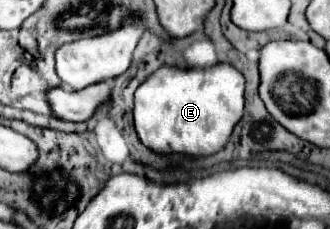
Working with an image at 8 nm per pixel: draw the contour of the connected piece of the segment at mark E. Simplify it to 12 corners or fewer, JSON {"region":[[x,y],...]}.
{"region":[[231,64],[159,68],[135,92],[157,154],[211,156],[243,116]]}

